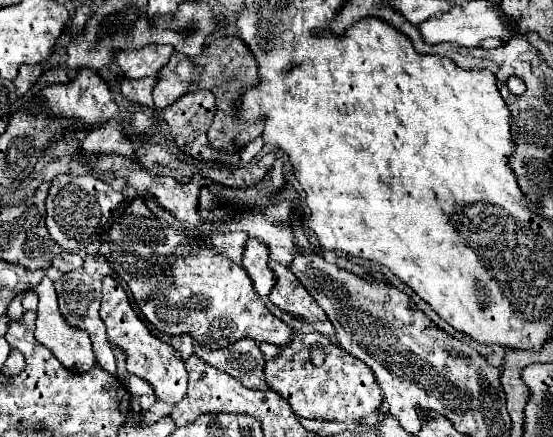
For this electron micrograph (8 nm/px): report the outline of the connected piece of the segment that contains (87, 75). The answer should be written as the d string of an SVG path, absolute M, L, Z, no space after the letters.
M80 70L70 84L54 84L42 92L46 104L66 118L82 118L88 124L94 124L120 116L106 82L92 70Z

